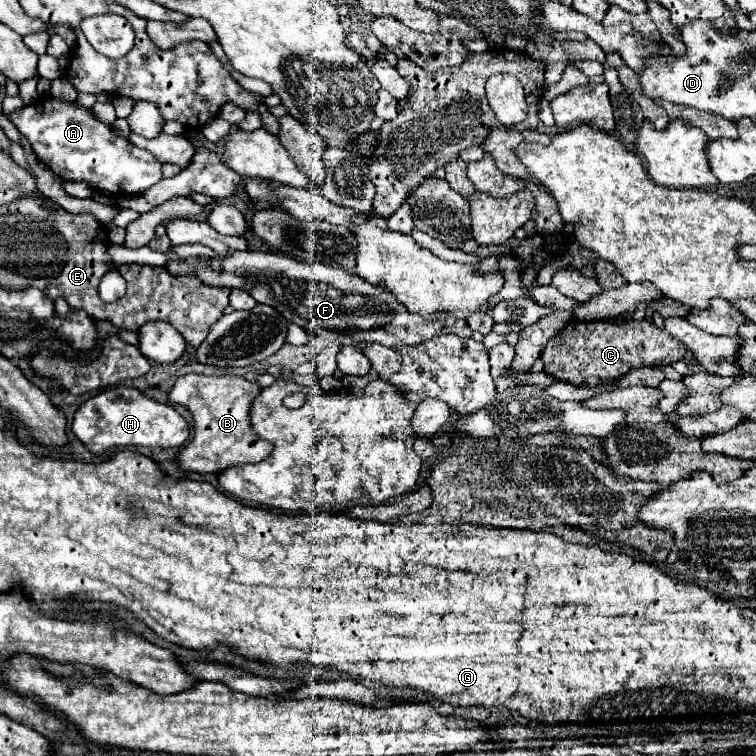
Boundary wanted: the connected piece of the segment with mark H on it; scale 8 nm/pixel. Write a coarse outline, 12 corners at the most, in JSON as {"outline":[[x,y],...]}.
{"outline":[[134,387],[80,405],[72,433],[94,453],[178,447],[188,423]]}

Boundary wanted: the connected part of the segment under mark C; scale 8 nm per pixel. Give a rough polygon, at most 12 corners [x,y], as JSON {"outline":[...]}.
{"outline":[[648,319],[570,321],[542,351],[572,385],[664,367],[686,345]]}

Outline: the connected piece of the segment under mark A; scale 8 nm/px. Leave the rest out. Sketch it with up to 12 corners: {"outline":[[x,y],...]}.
{"outline":[[80,103],[8,115],[64,181],[142,193],[162,163]]}

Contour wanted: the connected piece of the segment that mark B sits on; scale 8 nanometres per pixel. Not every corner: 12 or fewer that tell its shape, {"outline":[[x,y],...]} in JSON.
{"outline":[[188,373],[168,393],[194,417],[174,455],[182,471],[218,473],[272,451],[250,431],[260,387]]}

